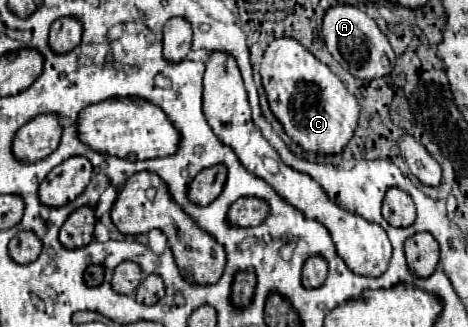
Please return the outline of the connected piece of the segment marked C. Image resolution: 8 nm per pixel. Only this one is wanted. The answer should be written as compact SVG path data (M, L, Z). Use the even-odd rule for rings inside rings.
M285 35L269 43L261 61L261 79L273 115L283 123L285 133L305 151L339 153L353 137L359 119L357 97L295 37Z

